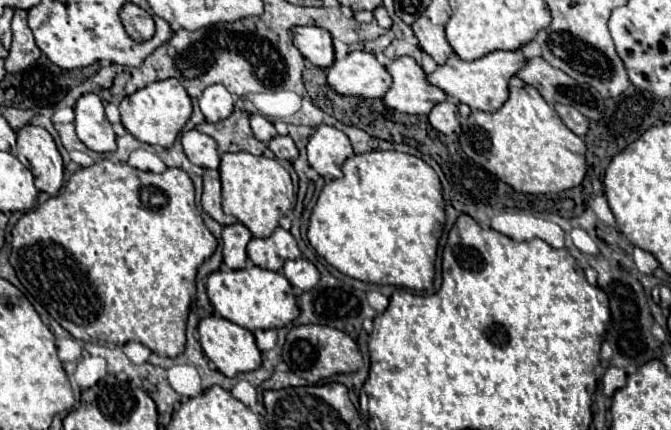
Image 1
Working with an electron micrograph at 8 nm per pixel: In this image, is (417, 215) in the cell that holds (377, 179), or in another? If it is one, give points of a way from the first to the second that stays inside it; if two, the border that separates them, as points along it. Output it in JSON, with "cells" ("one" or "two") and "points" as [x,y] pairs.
{"cells":"one","points":[[394,199]]}

